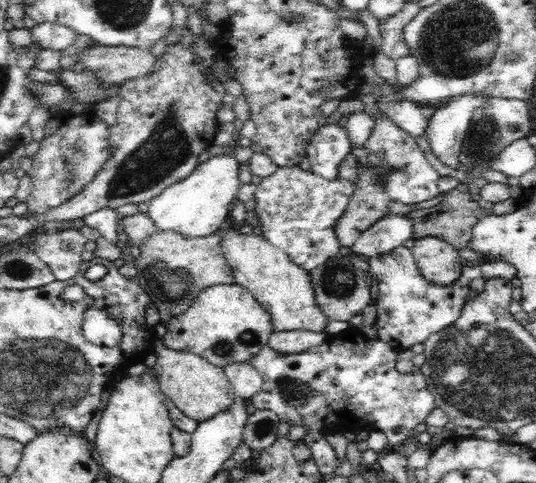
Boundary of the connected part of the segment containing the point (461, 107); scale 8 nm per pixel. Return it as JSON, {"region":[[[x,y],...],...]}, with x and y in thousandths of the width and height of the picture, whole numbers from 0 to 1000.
{"region":[[[871,195],[817,222],[804,240],[791,282],[808,319],[826,340],[866,350],[856,335],[860,306],[873,282],[882,236],[909,211],[910,201],[901,195]]]}

